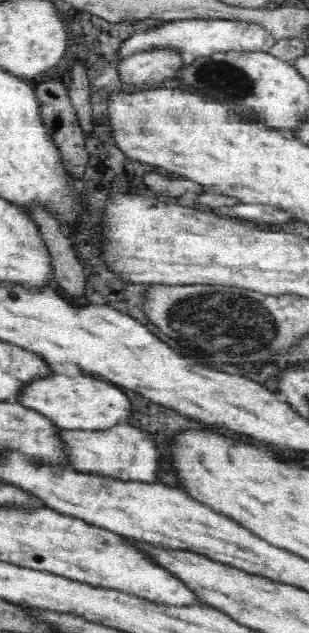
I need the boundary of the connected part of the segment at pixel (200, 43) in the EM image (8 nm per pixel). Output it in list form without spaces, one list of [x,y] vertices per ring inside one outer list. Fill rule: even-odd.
[[[184,19],[171,21],[159,28],[149,28],[149,31],[136,33],[132,35],[120,49],[121,56],[128,56],[138,50],[146,50],[150,46],[177,46],[183,54],[183,62],[192,64],[196,60],[212,56],[216,53],[227,52],[265,52],[269,53],[274,48],[276,39],[262,29],[262,27],[245,23],[242,21],[231,20],[202,20],[202,19]]]

